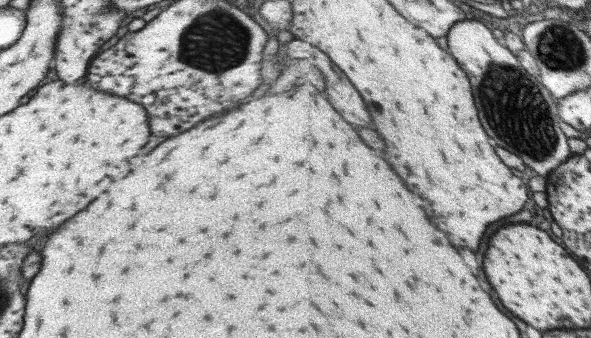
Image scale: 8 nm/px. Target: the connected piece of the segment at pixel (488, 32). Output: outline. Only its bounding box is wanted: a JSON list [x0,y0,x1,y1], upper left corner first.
[449,21,575,178]

